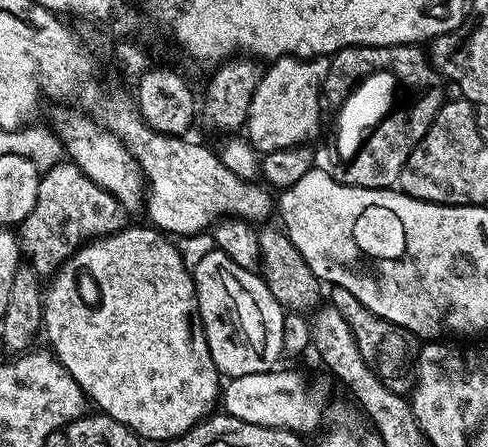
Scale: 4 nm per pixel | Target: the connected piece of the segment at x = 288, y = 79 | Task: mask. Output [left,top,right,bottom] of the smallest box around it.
[245,57,329,154]

